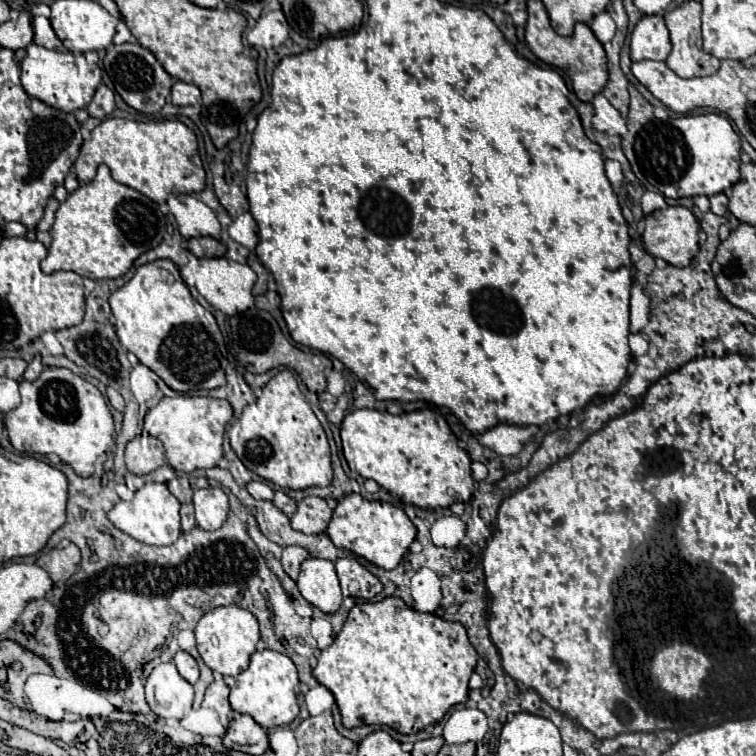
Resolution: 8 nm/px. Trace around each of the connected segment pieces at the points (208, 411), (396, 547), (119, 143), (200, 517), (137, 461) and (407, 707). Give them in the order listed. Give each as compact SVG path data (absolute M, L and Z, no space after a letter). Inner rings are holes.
M178 394L174 398L162 398L158 406L148 410L144 418L144 428L150 436L158 438L166 448L166 460L174 470L192 472L198 468L214 468L222 460L222 440L224 428L232 418L232 408L228 400L208 398L208 396L186 396Z
M348 494L334 508L326 534L338 548L348 548L354 554L366 558L368 562L384 570L392 570L402 562L404 554L410 550L410 544L416 540L418 530L402 508L396 508L390 502L366 500L360 494Z
M108 118L98 124L90 140L80 146L76 158L76 176L80 184L88 184L96 176L96 168L106 164L116 182L126 184L154 202L164 202L168 194L192 194L204 190L206 172L198 154L196 134L178 120L136 122L126 118Z
M204 488L194 492L196 522L204 530L218 530L228 516L228 496L222 488Z
M138 434L126 446L126 466L132 474L148 474L164 464L164 456L154 452L148 434Z
M388 596L380 602L356 604L334 642L320 652L314 678L324 684L334 696L346 728L364 724L384 724L400 734L414 734L428 724L438 722L444 714L468 700L468 680L478 662L466 628L458 622L448 622L436 614L424 614L410 608L402 598Z

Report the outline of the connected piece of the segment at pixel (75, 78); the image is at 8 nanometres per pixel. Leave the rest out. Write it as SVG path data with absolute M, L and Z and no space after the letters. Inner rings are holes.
M36 44L28 46L28 56L22 60L22 86L24 90L46 102L52 108L62 112L76 112L78 108L86 108L92 100L98 84L102 80L102 72L98 64L92 64L84 58L84 54L72 52L56 52Z

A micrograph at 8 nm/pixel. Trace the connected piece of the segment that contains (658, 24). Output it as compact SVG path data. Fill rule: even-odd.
M642 16L632 32L630 56L634 62L666 60L670 56L670 34L662 16Z

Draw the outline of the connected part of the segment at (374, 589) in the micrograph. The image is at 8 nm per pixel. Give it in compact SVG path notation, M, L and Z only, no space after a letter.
M338 558L334 564L344 596L370 600L382 590L380 580L356 558Z

